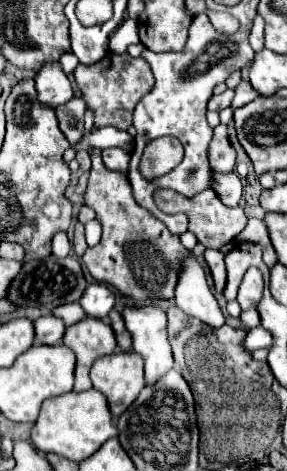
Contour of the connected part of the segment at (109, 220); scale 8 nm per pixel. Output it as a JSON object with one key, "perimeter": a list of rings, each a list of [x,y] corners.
{"perimeter":[[[100,149],[92,153],[92,169],[84,203],[96,211],[96,221],[102,225],[102,239],[96,247],[86,249],[82,261],[96,281],[112,285],[122,295],[140,299],[174,299],[174,289],[180,277],[180,267],[188,251],[164,223],[152,217],[132,199],[132,189],[124,173],[104,167]]]}

